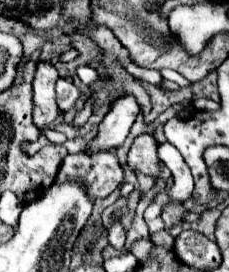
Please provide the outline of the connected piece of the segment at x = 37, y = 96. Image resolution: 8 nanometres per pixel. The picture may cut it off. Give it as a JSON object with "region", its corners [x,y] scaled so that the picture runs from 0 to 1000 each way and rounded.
{"region":[[[175,221],[157,235],[157,272],[148,272],[148,456],[175,471],[210,471],[245,426],[262,419],[262,397],[245,382],[245,338],[236,338],[236,301],[253,294],[253,257],[218,235]]]}

